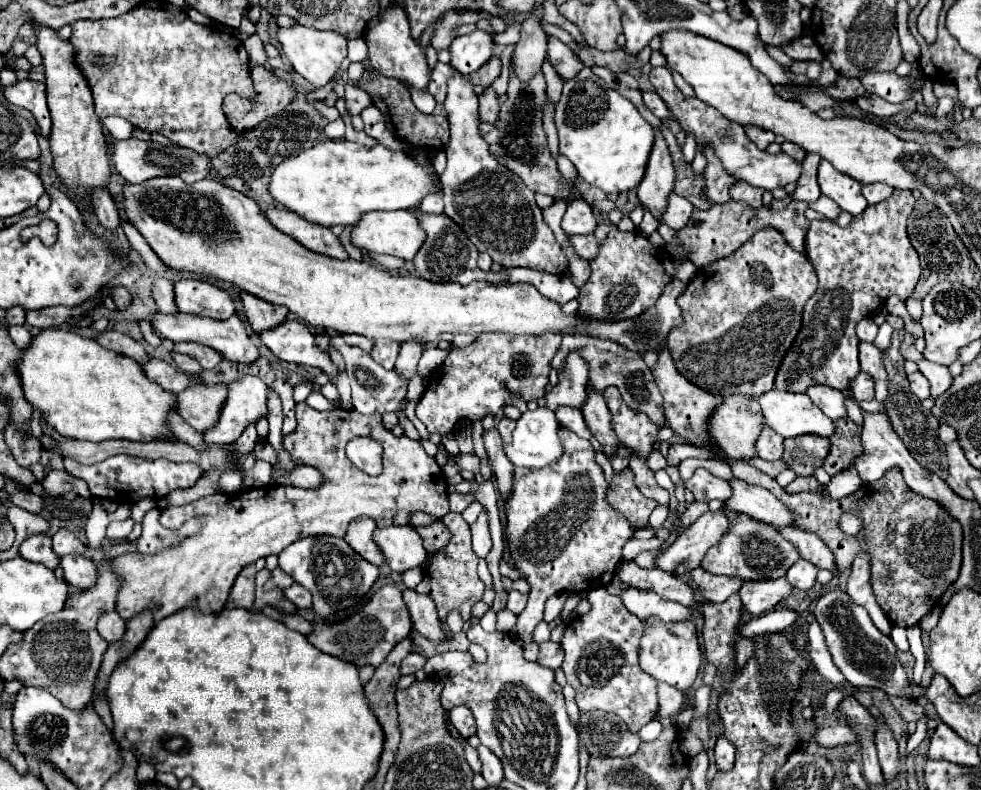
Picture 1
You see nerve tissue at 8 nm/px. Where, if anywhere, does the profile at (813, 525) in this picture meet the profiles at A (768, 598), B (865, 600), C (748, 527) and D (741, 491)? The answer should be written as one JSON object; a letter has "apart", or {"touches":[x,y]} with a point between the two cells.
{"A":"apart","B":{"touches":[870,585]},"C":"apart","D":{"touches":[770,493]}}

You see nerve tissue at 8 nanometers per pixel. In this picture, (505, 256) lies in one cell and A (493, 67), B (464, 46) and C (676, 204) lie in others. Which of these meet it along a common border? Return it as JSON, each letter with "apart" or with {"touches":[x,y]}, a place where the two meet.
{"A":{"touches":[471,80]},"B":{"touches":[461,73]},"C":"apart"}

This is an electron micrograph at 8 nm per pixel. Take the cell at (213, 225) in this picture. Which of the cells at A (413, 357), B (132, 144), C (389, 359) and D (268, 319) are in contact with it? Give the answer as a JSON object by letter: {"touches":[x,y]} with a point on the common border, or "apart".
{"A":{"touches":[412,339]},"B":{"touches":[166,175]},"C":{"touches":[387,339]},"D":{"touches":[265,299]}}

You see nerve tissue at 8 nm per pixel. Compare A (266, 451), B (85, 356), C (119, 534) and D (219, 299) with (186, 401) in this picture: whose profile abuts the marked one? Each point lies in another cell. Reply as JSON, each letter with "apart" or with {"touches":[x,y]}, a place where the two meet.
{"A":"apart","B":{"touches":[175,402]},"C":"apart","D":"apart"}

